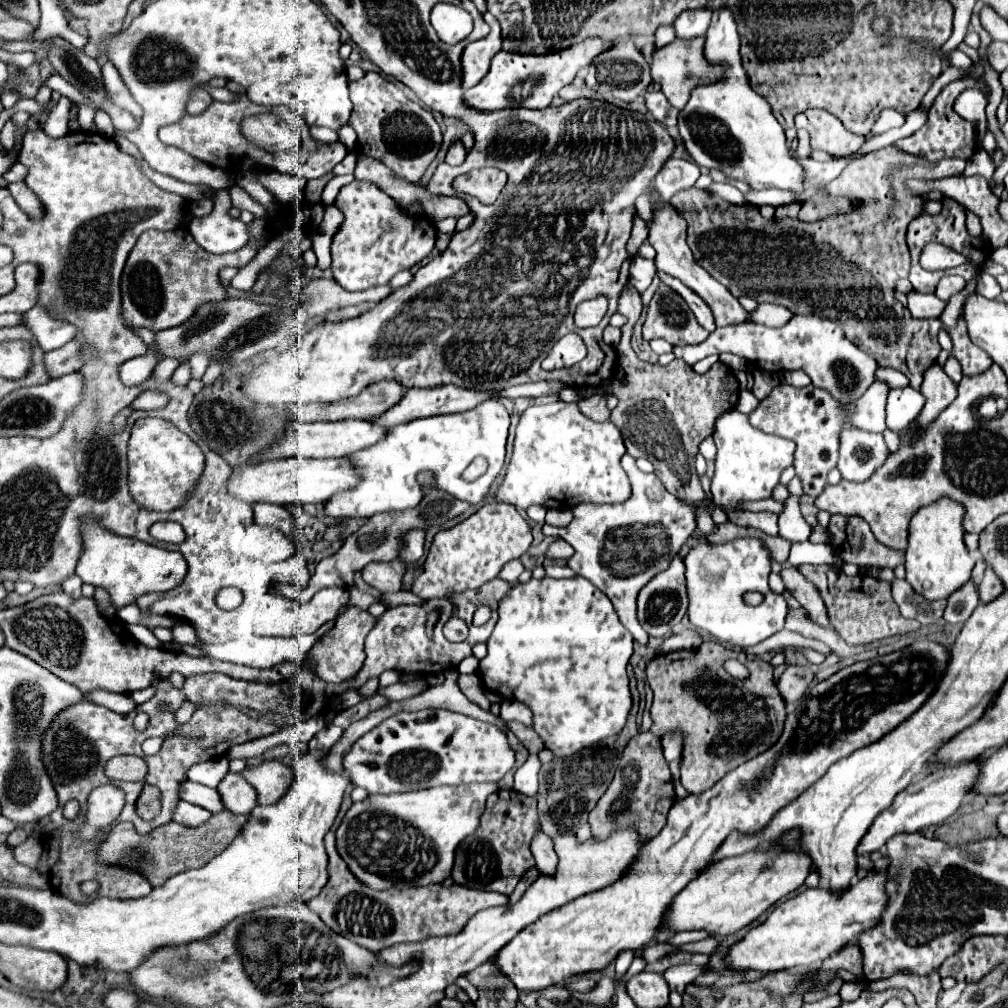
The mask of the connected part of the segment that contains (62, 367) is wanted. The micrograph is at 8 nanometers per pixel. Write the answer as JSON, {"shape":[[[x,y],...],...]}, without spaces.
{"shape":[[[68,342],[62,348],[50,350],[44,354],[44,366],[50,378],[60,378],[66,376],[74,370],[78,370],[82,364],[82,356],[80,356],[80,344],[78,342]]]}

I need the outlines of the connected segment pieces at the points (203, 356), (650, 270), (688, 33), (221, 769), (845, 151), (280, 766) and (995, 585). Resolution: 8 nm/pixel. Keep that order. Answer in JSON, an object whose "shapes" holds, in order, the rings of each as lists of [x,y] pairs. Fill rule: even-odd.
{"shapes":[[[[196,352],[196,354],[188,360],[188,364],[192,366],[192,378],[202,378],[204,372],[206,372],[208,362],[210,362],[210,356],[208,356],[206,352]]],[[[635,256],[631,261],[629,273],[628,286],[636,288],[640,294],[643,293],[650,286],[656,274],[654,260]],[[634,267],[640,268],[635,270]]],[[[696,8],[696,12],[682,12],[674,20],[676,36],[678,38],[704,36],[704,32],[708,30],[708,24],[710,24],[710,14],[712,12],[708,12],[708,8]]],[[[220,756],[220,758],[206,760],[202,764],[192,766],[188,770],[188,778],[192,782],[200,782],[200,784],[206,784],[206,786],[216,788],[220,784],[220,780],[226,776],[226,772],[228,772],[228,758],[226,756]]],[[[806,110],[795,116],[796,128],[806,128],[812,150],[826,150],[834,156],[850,156],[864,144],[865,138],[848,132],[842,122],[836,122],[826,110]]],[[[264,760],[256,768],[242,770],[242,776],[256,788],[258,804],[276,804],[280,796],[290,788],[292,770],[280,760]]],[[[986,568],[982,582],[978,584],[978,594],[980,594],[980,602],[992,602],[994,598],[998,598],[1004,592],[1004,582],[990,570]]]]}

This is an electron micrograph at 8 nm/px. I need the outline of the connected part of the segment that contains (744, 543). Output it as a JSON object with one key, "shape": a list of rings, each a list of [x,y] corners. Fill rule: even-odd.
{"shape":[[[736,538],[726,544],[700,542],[684,558],[686,586],[688,586],[688,618],[702,630],[712,634],[718,642],[748,648],[776,634],[784,626],[788,612],[786,600],[768,588],[770,556],[764,544],[756,538]],[[746,590],[758,590],[764,596],[760,606],[748,606],[742,600]]]}

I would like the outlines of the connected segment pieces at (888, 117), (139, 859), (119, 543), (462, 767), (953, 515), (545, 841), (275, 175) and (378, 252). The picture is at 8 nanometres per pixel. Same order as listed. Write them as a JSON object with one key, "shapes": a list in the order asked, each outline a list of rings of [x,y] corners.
{"shapes":[[[[882,110],[880,118],[876,120],[876,124],[872,128],[872,134],[882,134],[882,132],[902,126],[902,124],[904,124],[904,114],[896,112],[896,110]]],[[[224,810],[220,814],[212,814],[212,820],[198,828],[186,828],[180,826],[178,822],[168,822],[152,832],[152,836],[140,836],[134,832],[134,826],[130,822],[120,822],[114,826],[114,830],[106,836],[102,842],[102,848],[98,852],[98,858],[104,864],[114,864],[122,868],[130,868],[136,872],[144,872],[144,876],[150,880],[152,886],[162,886],[168,878],[190,870],[190,868],[200,868],[208,864],[214,856],[218,856],[234,838],[236,834],[244,828],[242,824],[248,820],[246,816],[234,816],[232,812]]],[[[86,516],[80,524],[82,554],[76,564],[76,574],[92,586],[104,588],[116,610],[132,604],[146,592],[164,592],[176,588],[186,576],[186,560],[180,552],[170,552],[158,546],[144,544],[136,538],[122,538],[108,532],[94,516]]],[[[448,710],[396,712],[366,732],[344,754],[344,772],[368,794],[424,790],[440,784],[498,782],[514,766],[506,736],[492,724]]],[[[942,496],[930,506],[918,508],[908,526],[908,548],[906,548],[906,580],[912,588],[928,600],[948,598],[958,590],[972,574],[974,560],[970,560],[964,544],[964,512],[962,504]]],[[[542,828],[536,830],[536,836],[532,838],[532,856],[536,860],[536,868],[544,874],[550,874],[556,870],[556,852],[552,848],[552,840],[548,834],[542,832]]],[[[266,172],[258,176],[260,184],[264,184],[280,202],[296,202],[304,196],[306,180],[300,176],[280,174],[280,172]]],[[[354,180],[344,186],[334,202],[342,214],[344,222],[332,238],[332,276],[346,290],[363,291],[388,284],[388,280],[400,270],[410,270],[420,260],[424,260],[436,244],[434,222],[426,214],[406,214],[398,210],[396,202],[366,180]]]]}

